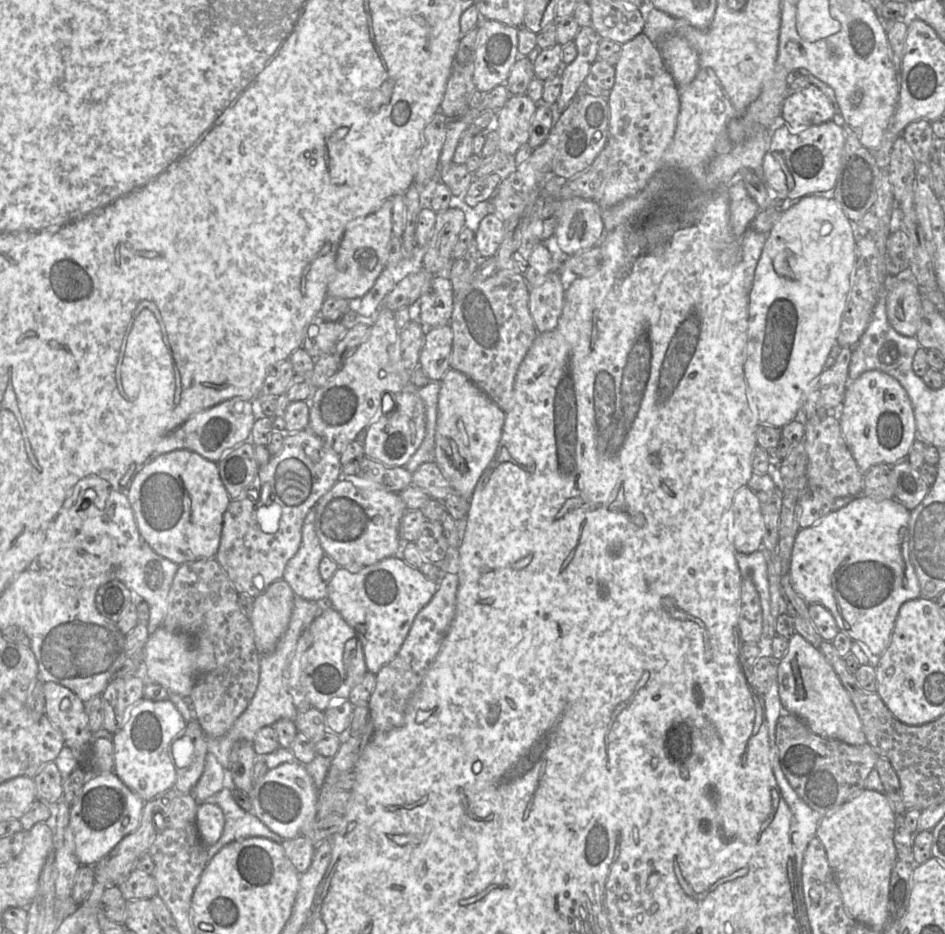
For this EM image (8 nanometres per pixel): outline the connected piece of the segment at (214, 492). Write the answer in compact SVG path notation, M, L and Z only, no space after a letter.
M176 449L149 461L136 474L127 498L142 539L160 556L178 564L215 558L229 496L216 462L189 449Z

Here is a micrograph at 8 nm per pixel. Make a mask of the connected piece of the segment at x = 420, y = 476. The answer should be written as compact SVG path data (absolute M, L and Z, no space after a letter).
M434 461L421 464L412 472L412 485L435 500L444 500L449 495L457 494Z

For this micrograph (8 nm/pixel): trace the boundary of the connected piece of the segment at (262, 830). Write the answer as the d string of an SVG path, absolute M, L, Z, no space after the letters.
M224 787L214 795L216 805L223 812L225 825L223 833L216 844L208 848L208 861L210 861L224 846L234 841L252 837L264 837L275 842L283 842L282 837L269 829L252 813L242 809L234 800L232 791Z

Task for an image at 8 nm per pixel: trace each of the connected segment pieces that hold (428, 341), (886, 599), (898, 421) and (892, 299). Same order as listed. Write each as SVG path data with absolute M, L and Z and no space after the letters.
M450 325L431 327L424 336L419 364L430 380L441 381L451 368L453 331Z
M857 495L852 502L845 507L831 511L819 522L808 528L799 530L792 549L790 560L790 577L794 590L808 603L823 605L834 617L841 632L851 638L852 641L862 643L873 655L881 656L887 648L895 620L902 604L921 597L919 582L915 570L911 564L908 552L908 526L910 511L908 511L895 498L888 500L876 500L868 496Z
M880 370L866 371L848 383L839 409L839 422L845 442L863 474L876 464L894 465L908 456L916 440L916 423L908 394L895 378Z
M909 269L885 279L885 310L891 327L900 335L915 337L920 327L920 291Z

